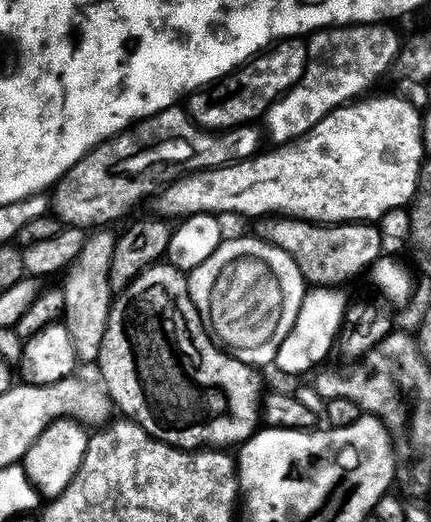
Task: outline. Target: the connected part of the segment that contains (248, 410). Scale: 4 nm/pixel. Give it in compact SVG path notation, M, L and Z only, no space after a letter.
M156 265L148 268L145 273L141 273L132 281L124 291L118 292L117 298L111 304L111 316L109 325L105 329L105 342L101 344L101 353L97 370L100 371L101 382L110 395L112 404L124 411L126 418L130 422L137 424L145 433L149 433L157 441L167 443L171 447L177 447L180 451L201 451L204 449L235 449L252 439L261 427L261 412L265 390L263 391L263 379L258 370L250 367L248 363L228 353L220 348L215 342L207 326L203 323L203 318L199 315L198 309L191 300L191 290L187 284L188 276L184 272L178 271L176 267L170 265Z

